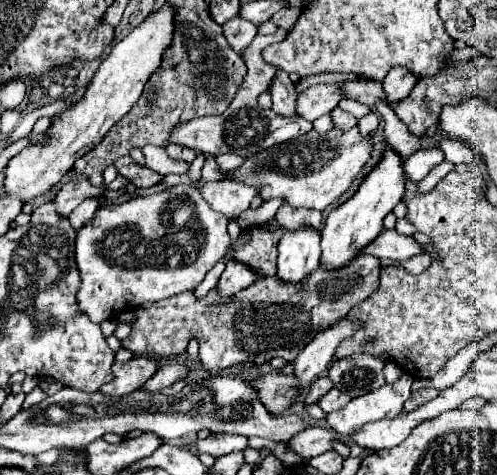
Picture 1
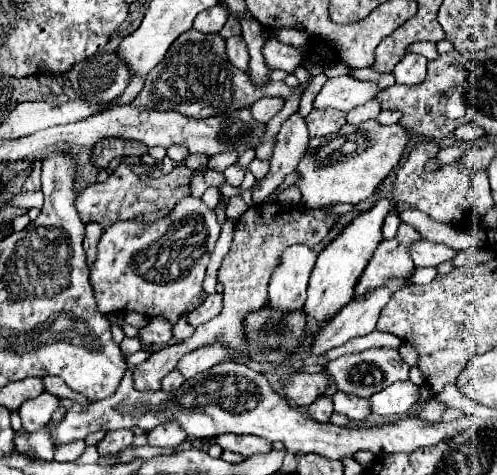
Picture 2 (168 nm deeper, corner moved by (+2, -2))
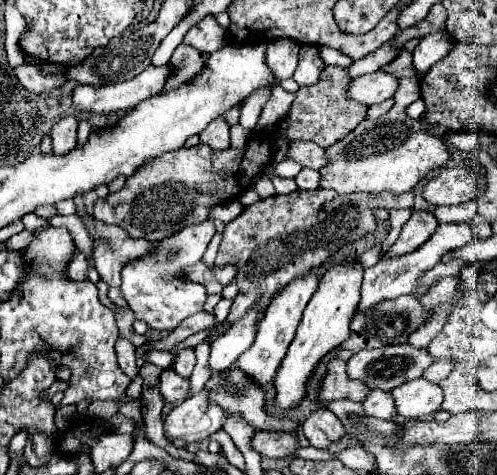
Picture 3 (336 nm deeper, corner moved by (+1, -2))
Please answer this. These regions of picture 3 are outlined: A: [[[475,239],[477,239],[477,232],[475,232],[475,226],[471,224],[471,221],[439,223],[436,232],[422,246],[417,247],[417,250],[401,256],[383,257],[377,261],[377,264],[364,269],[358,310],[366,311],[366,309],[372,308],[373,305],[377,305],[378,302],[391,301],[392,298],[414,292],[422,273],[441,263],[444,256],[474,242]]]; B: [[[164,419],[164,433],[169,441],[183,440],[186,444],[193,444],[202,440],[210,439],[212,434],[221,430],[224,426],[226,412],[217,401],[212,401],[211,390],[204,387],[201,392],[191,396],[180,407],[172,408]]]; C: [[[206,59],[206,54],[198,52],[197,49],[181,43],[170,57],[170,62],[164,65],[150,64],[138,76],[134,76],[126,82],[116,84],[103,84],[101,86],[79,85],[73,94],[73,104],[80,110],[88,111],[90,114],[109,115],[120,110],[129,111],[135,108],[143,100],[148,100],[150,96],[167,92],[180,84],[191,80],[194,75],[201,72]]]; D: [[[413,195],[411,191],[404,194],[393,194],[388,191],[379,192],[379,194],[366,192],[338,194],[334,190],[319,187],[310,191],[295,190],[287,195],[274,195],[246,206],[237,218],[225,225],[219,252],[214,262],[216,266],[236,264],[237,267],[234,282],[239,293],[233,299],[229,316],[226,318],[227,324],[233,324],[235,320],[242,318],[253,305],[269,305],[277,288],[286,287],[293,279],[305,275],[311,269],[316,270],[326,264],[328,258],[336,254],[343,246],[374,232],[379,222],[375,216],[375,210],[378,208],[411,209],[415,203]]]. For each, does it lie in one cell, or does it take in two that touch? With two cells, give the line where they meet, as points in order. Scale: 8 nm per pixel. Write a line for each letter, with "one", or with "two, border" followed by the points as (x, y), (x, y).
A: one
B: one
C: two, border (169, 63), (172, 74), (164, 85), (163, 91)
D: one

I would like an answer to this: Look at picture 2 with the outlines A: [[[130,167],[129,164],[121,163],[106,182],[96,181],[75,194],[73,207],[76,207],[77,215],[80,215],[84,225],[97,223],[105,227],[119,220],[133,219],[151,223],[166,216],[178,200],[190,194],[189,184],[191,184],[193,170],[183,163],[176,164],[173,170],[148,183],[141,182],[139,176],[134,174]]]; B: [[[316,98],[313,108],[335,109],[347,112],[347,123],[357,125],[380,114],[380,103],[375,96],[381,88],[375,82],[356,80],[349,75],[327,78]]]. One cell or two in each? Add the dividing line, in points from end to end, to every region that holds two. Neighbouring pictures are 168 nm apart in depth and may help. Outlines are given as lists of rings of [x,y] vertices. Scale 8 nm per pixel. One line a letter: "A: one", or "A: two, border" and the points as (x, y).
A: one
B: two, border (374, 99), (372, 98), (358, 104), (347, 112)

